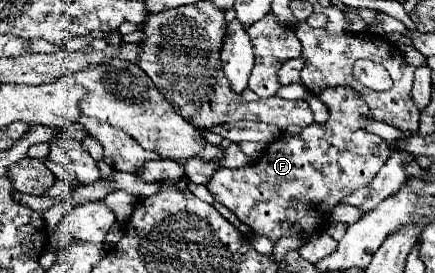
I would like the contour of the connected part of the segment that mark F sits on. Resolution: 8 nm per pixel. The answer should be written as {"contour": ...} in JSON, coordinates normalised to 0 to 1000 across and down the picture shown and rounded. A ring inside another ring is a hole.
{"contour":[[[766,319],[733,348],[733,363],[756,392],[756,443],[747,458],[710,458],[678,502],[646,502],[632,524],[614,538],[614,553],[600,568],[595,590],[586,590],[577,612],[554,619],[522,619],[503,612],[490,648],[476,670],[476,692],[485,714],[526,758],[554,817],[577,832],[591,861],[609,861],[628,890],[646,868],[674,861],[674,853],[724,853],[747,824],[747,795],[775,736],[798,722],[825,685],[839,685],[853,670],[853,656],[871,634],[871,619],[894,582],[899,553],[894,531],[857,495],[834,480],[830,465],[848,451],[844,392],[834,363],[825,363],[821,333],[807,333],[802,319]]]}

